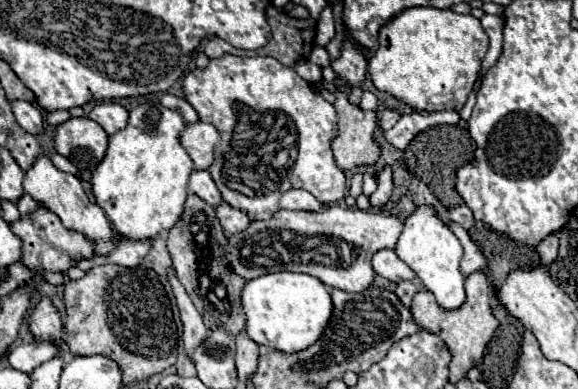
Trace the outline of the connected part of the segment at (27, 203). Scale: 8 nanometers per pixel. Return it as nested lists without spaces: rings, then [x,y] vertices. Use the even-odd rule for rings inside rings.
[[[24,194],[24,196],[16,202],[16,206],[18,206],[20,214],[30,214],[30,212],[34,212],[36,208],[40,208],[40,204],[38,204],[38,202],[34,202],[28,194]]]

